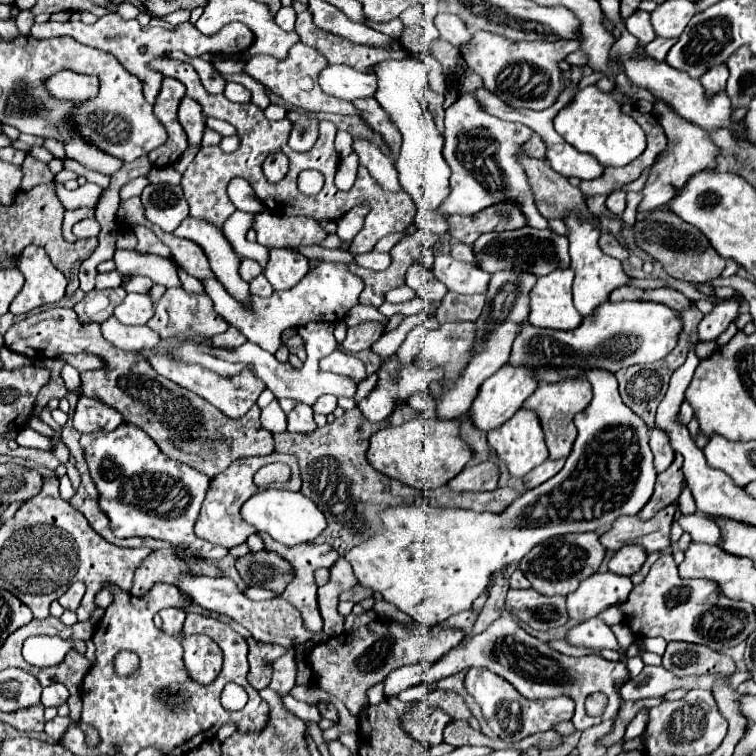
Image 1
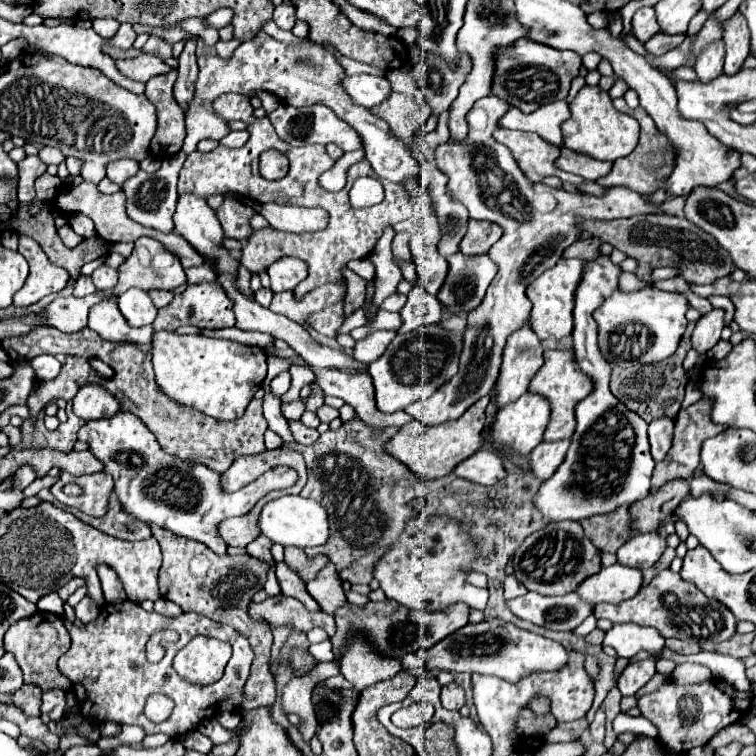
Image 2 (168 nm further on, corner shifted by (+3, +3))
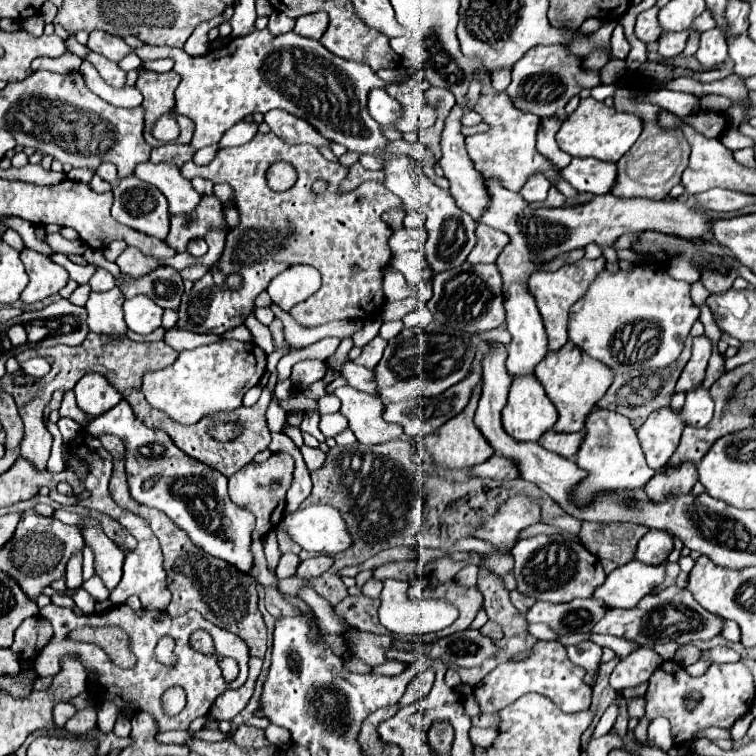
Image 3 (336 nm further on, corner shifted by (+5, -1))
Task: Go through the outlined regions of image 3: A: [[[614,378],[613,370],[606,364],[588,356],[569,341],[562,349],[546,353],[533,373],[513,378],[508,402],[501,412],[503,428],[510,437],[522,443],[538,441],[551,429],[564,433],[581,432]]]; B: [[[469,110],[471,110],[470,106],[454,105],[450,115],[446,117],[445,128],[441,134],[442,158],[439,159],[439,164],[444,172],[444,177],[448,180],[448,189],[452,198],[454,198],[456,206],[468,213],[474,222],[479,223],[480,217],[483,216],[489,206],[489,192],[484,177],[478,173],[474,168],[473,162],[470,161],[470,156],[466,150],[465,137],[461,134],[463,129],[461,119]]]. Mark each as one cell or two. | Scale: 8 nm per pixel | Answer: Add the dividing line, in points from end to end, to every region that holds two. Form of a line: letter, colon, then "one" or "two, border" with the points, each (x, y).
A: two, border (534, 372), (557, 412), (553, 428)
B: one

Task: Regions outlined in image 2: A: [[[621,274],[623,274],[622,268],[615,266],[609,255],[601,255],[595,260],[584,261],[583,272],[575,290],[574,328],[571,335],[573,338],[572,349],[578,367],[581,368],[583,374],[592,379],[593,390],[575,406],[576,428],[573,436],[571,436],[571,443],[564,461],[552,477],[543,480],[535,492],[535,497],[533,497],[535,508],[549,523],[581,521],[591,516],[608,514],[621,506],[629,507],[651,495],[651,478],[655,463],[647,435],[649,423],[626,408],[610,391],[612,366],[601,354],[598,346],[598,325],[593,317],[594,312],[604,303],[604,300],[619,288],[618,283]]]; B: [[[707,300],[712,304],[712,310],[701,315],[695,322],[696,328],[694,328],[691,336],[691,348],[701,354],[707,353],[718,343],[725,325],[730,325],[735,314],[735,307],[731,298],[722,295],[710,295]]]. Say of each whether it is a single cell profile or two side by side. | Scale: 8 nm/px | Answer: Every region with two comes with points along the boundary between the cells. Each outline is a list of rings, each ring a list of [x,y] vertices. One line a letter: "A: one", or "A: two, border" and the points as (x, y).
A: one
B: two, border (712, 307), (719, 306), (724, 310), (725, 324)

